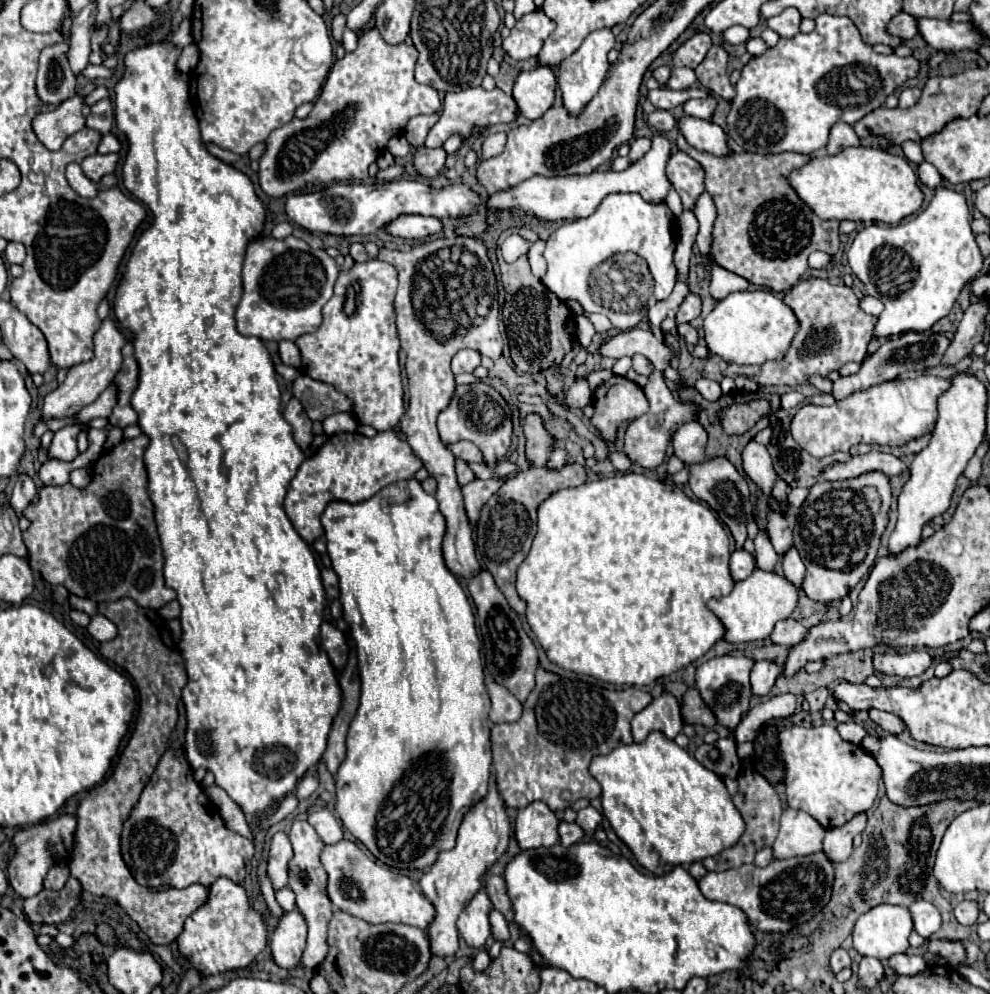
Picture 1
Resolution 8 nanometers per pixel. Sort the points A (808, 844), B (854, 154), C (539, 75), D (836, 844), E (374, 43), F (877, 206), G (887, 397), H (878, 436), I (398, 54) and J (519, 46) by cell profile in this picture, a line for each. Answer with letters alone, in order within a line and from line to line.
A
B F
C
D
E I
G H
J

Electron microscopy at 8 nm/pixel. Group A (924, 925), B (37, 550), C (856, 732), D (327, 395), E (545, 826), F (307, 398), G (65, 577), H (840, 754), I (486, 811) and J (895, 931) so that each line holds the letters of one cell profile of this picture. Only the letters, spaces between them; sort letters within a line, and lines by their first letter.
A
B G
C
D F
E
H
I
J

